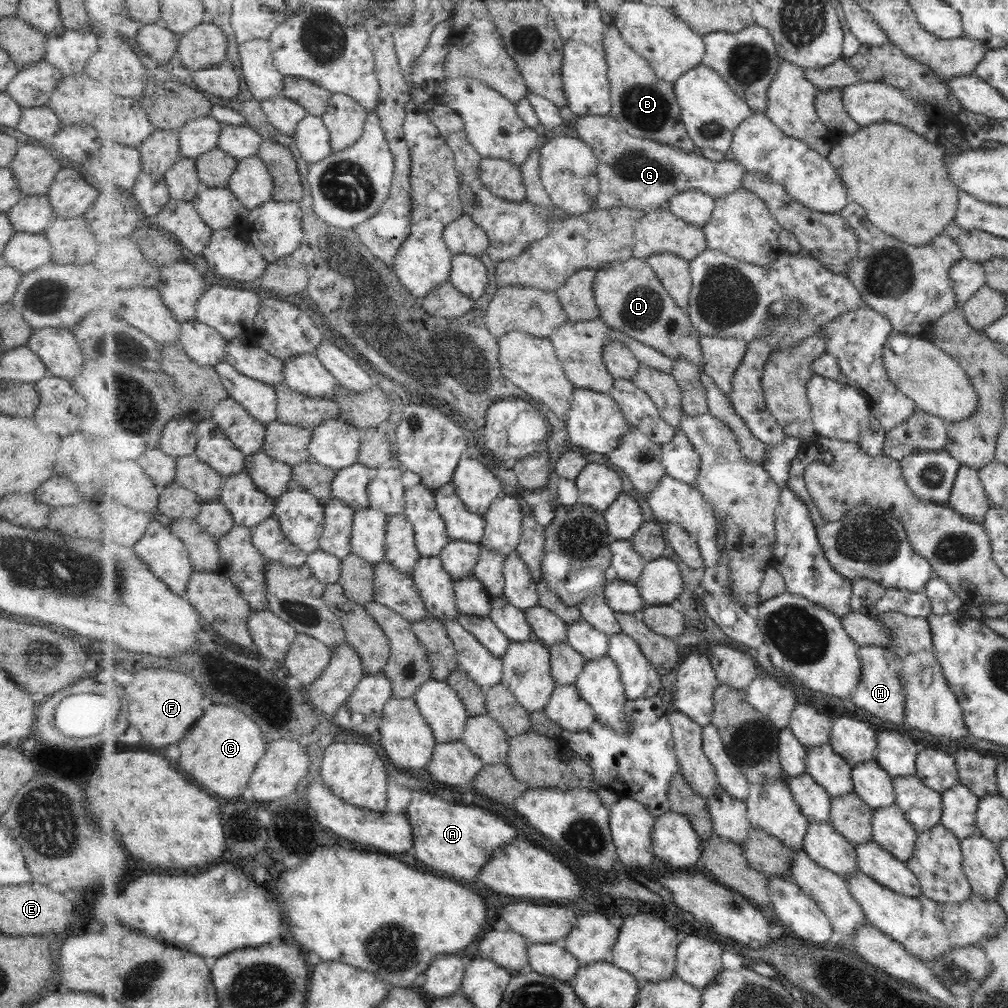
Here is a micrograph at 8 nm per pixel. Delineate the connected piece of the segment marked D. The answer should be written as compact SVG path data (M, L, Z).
M632 257L611 262L605 268L599 269L594 292L601 311L600 318L610 328L652 346L670 359L686 358L705 372L702 334L695 329L687 310L679 307L645 259Z

